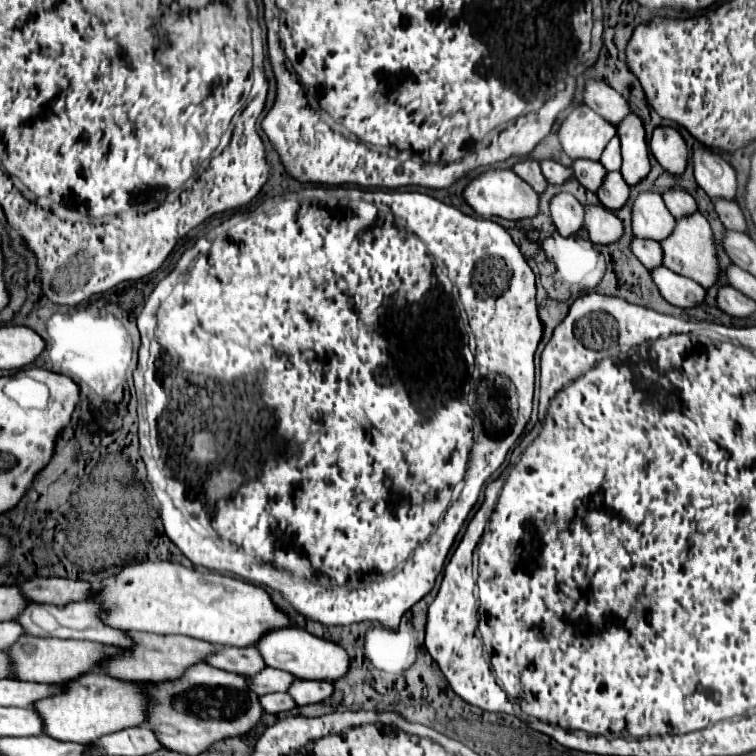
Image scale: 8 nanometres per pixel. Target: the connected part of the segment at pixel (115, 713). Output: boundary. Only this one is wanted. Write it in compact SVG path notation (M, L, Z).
M86 672L76 680L60 684L60 692L42 698L32 704L32 708L42 718L44 734L58 738L62 742L90 744L104 734L112 734L130 726L142 726L146 722L146 700L144 690L138 690L142 682L122 682L104 672Z

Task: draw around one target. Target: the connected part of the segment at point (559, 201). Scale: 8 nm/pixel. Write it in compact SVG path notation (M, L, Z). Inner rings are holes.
M560 192L550 200L550 216L562 236L570 236L582 228L582 204L568 192Z

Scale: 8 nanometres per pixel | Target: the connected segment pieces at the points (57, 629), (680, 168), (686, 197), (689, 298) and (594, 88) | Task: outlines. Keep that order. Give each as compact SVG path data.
M70 602L66 606L54 604L28 604L14 620L30 634L30 636L52 636L52 638L72 638L72 640L92 640L106 646L130 646L130 640L124 636L122 630L114 630L102 624L98 618L98 604L88 602Z
M658 126L650 138L650 152L672 174L682 174L688 162L688 150L680 132L672 126Z
M670 188L662 192L662 200L674 218L682 218L696 212L696 200L686 190Z
M658 266L650 270L654 284L658 286L660 294L674 306L692 308L704 300L706 290L690 278L682 278L676 272L670 272L666 266Z
M590 78L586 82L584 88L584 96L582 96L584 104L590 106L596 114L600 114L602 118L606 118L608 122L612 122L614 126L628 114L632 112L628 102L614 90L610 88L606 82Z

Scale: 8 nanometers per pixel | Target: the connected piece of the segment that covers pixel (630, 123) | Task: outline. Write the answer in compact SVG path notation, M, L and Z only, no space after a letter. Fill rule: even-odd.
M628 114L618 124L618 138L622 144L622 176L628 186L634 186L650 172L648 144L642 120L636 114Z

